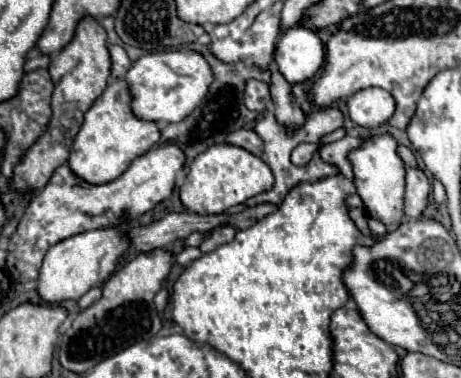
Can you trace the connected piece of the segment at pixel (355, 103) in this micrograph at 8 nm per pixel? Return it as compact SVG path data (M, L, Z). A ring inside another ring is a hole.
M382 88L358 90L348 98L346 104L348 104L350 120L370 130L388 122L388 118L394 114L396 108L392 94L388 94Z

